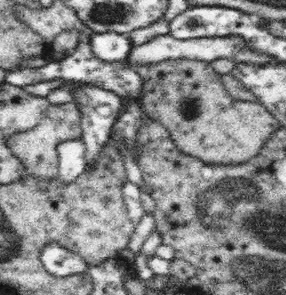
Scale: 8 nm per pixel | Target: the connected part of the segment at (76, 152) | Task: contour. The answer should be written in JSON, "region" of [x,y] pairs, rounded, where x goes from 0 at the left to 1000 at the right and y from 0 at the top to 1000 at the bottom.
{"region":[[[283,468],[224,481],[199,508],[206,580],[196,597],[224,624],[259,617],[304,569],[297,488]]]}

